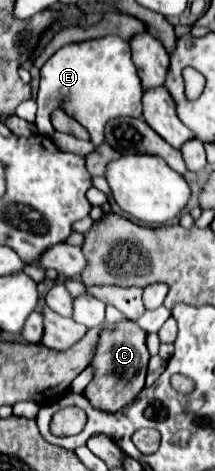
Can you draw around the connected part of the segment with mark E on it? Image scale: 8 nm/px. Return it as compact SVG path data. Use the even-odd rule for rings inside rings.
M104 36L78 44L68 44L52 54L40 70L38 88L38 116L36 128L40 134L48 134L48 120L56 108L62 108L68 116L76 118L88 132L90 140L98 146L104 142L104 126L112 118L142 116L142 86L132 62L130 44L120 36Z

